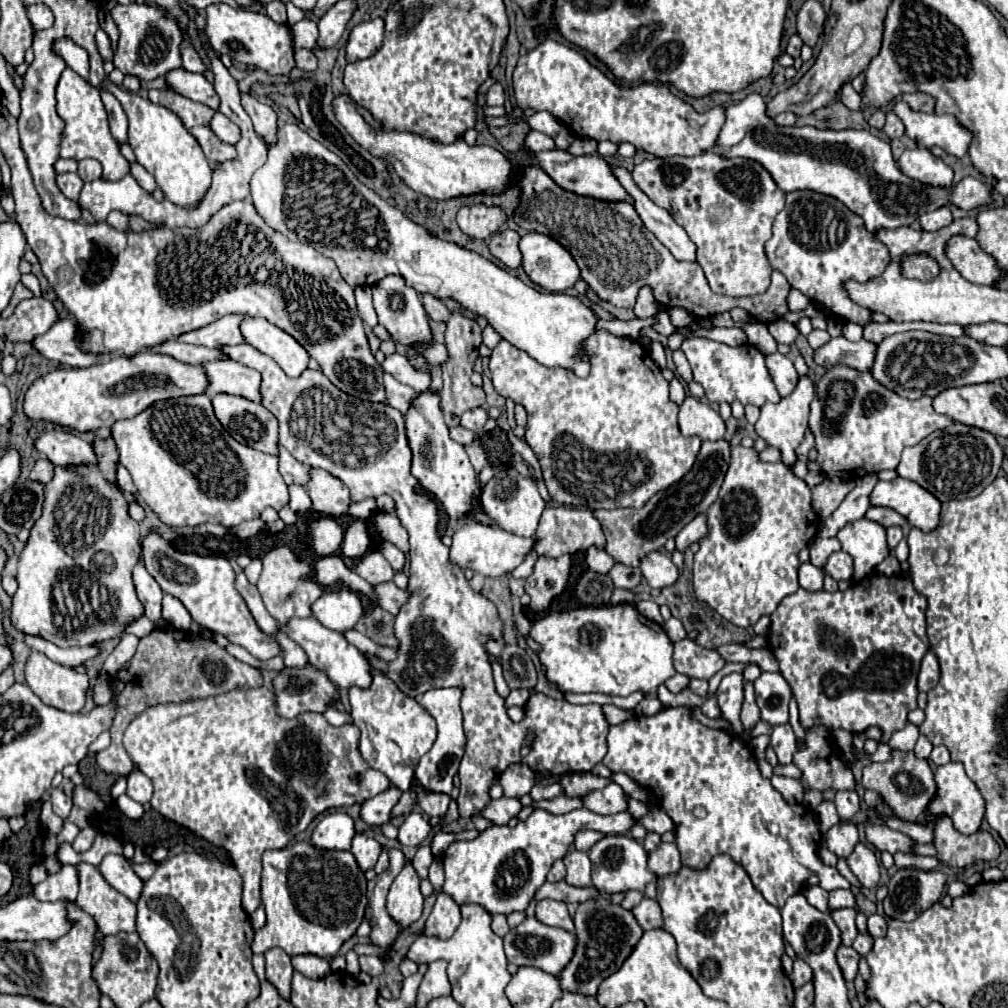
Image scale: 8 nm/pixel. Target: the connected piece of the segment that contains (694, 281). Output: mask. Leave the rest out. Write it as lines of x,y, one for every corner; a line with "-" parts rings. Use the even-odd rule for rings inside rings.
535,166
525,168
525,176
517,182
521,186
521,204
515,210
515,222
527,232
549,234
559,244
563,244
575,256
575,262
581,268
581,278
599,294
599,298
615,306
633,308
637,290
647,284
653,286
659,304
667,308
685,308
697,318
713,318
715,314
721,314
735,306
745,308
757,322
763,324
775,322
777,318
787,314
785,298
791,286
779,270
773,270
771,286
763,294
745,298
715,294
707,284
703,268
697,262
675,260
671,252
667,252
667,248
663,248
663,244
659,244
659,240
655,240
655,236
643,226
639,214
631,204
607,204
601,200
575,196
573,192
559,188
541,168
-
601,230
605,232
603,240
609,240
609,260
605,260
607,250
601,240

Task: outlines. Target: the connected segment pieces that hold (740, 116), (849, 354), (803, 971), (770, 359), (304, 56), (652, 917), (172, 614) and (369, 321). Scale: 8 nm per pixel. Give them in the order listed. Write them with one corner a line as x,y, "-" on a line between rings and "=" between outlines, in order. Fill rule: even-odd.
747,94
741,102
727,106
727,120
719,132
717,144
731,148
739,144
751,128
765,126
769,120
765,98
761,94
=
843,336
831,338
825,346
813,352
813,360
825,370
841,364
841,366
849,366
863,372
863,370
869,370
875,360
875,344
867,340
849,342
=
795,960
795,966
793,966
793,978
791,978
793,986
795,986
795,988
801,988
801,986
807,984
811,978
813,978
811,968
809,968
803,960
=
777,352
777,354
769,354
769,356
765,356
765,358
767,358
767,366
769,366
771,378
773,378
779,394
781,394
783,398
789,396
789,394
795,390
797,382
799,382
799,374
795,372
793,362
791,362
787,356
779,354
779,352
=
297,50
295,52
295,68
303,72
311,72
311,66
317,66
317,58
311,50
=
643,898
641,904
633,908
633,914
635,914
635,918
637,918
637,922
639,922
639,926
643,930
653,930
653,928
661,928
663,926
659,904
655,900
=
165,594
163,596
163,618
173,624
175,630
179,632
187,632
191,628
191,614
187,612
187,608
173,596
=
357,286
355,288
355,296
357,296
357,306
359,306
359,314
365,322
365,326
373,328
377,324
377,314
373,310
373,300
371,300
371,288
369,286

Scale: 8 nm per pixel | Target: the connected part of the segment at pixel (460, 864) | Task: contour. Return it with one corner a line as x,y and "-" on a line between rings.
587,808
571,810
567,814
551,814
547,810
533,810
531,820
519,822
515,828
493,826
481,832
475,840
453,842
443,856
445,884
443,892
449,894
457,904
483,904
487,912
511,914
523,912
533,900
539,884
555,860
563,858
573,844
573,836
579,830
599,830
603,834
627,834
635,824
629,812
601,816

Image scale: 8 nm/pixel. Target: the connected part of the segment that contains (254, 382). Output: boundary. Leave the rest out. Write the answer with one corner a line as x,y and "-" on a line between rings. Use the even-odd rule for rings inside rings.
217,360
211,364
203,364
211,384
207,388
207,396
215,396
219,392
243,396
247,400
259,402
261,396
261,374
249,366
243,366
235,360

